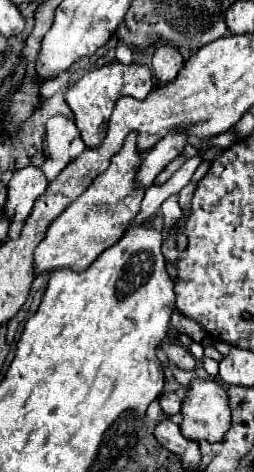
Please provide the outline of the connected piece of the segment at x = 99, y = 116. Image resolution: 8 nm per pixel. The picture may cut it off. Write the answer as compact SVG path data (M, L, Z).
M108 63L96 71L86 73L82 79L78 79L76 85L66 93L66 103L70 105L70 109L74 113L76 127L80 129L80 135L82 135L86 147L94 149L102 143L102 139L106 135L108 119L110 119L114 105L120 97L130 95L130 97L136 97L142 101L150 93L152 85L154 85L152 71L146 65L138 65L138 63L132 63L132 65Z

